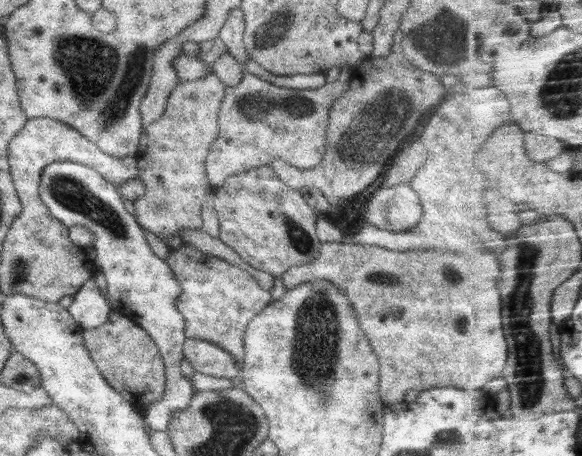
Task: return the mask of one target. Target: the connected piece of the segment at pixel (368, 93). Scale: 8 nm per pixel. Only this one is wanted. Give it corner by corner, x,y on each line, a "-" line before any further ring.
400,31
394,34
393,45
388,56
378,58
366,56
358,66
353,67
348,90
338,100
335,100
332,106
327,136
325,137
328,143
327,150
324,152
321,164
316,166
316,169
299,170
285,164
286,162
282,162
282,160
274,160
271,165
278,178
294,190
299,190
304,186
318,188
330,204
330,208
325,214
326,218
344,234
354,234
366,224
364,214
368,201
380,187
385,176
380,175
382,168
392,164
390,158
398,156
400,150
419,138
424,128
424,122
420,122
420,120
426,120
430,109
440,105
440,100
446,94
444,86
434,76
434,73
423,71
405,59
401,47
402,37

